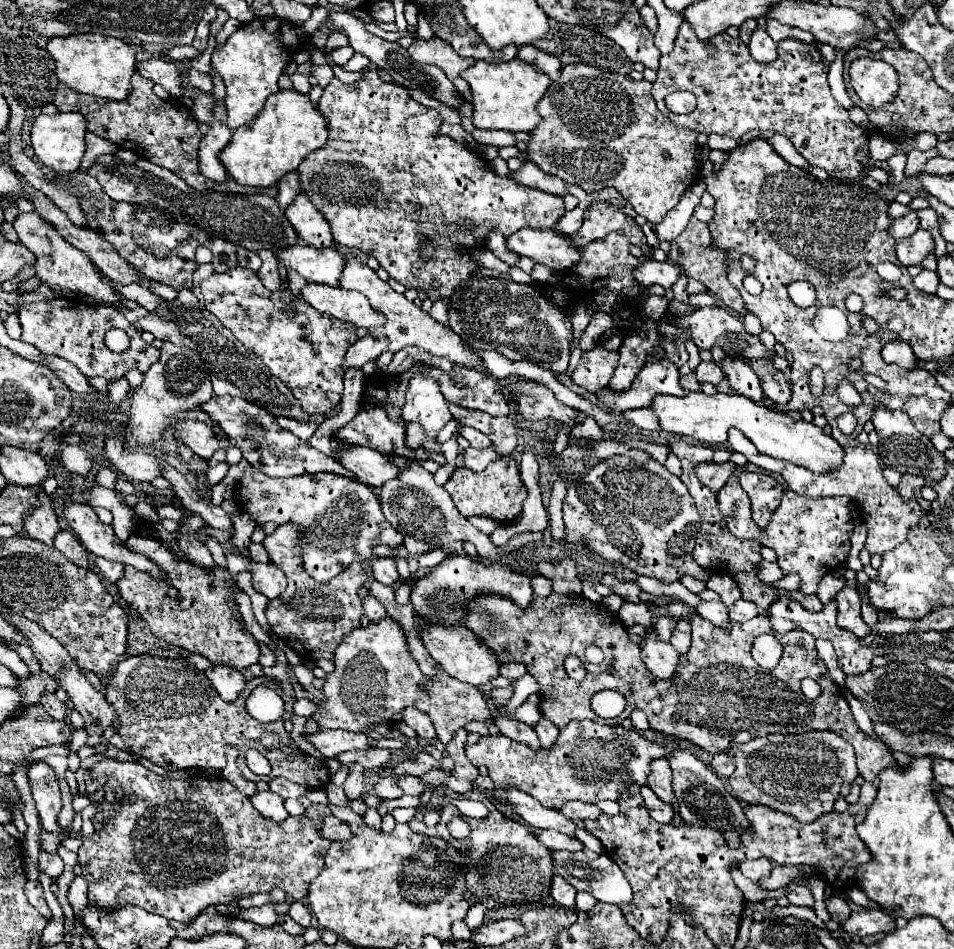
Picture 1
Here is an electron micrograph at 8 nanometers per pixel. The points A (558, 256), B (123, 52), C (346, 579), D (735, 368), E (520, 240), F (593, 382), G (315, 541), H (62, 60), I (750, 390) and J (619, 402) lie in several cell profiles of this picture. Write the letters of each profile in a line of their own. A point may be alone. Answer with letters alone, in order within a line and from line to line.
A E
B H
C
D I
F
G
J

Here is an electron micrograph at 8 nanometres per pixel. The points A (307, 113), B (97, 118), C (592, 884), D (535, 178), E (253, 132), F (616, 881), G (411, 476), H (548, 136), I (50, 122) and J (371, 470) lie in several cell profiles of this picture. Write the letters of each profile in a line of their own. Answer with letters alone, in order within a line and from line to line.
A E
B
C F
D
G
H
I
J

